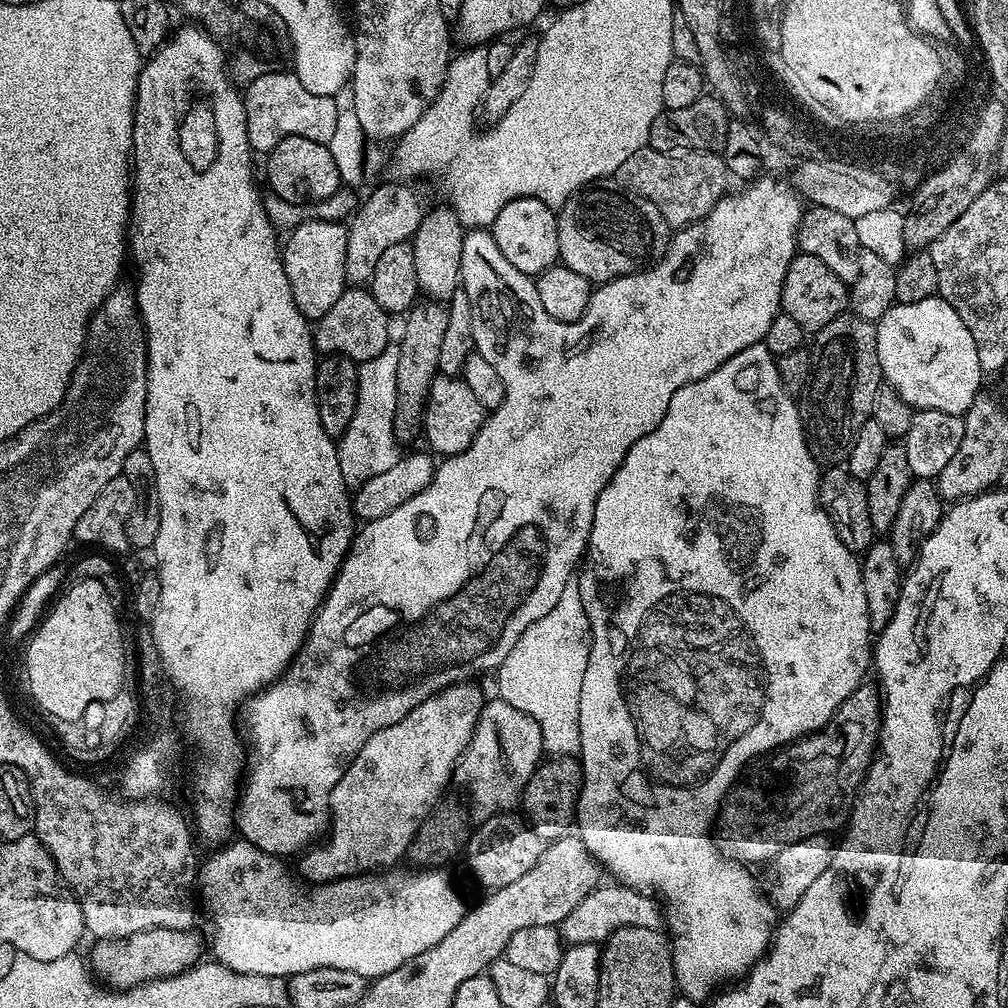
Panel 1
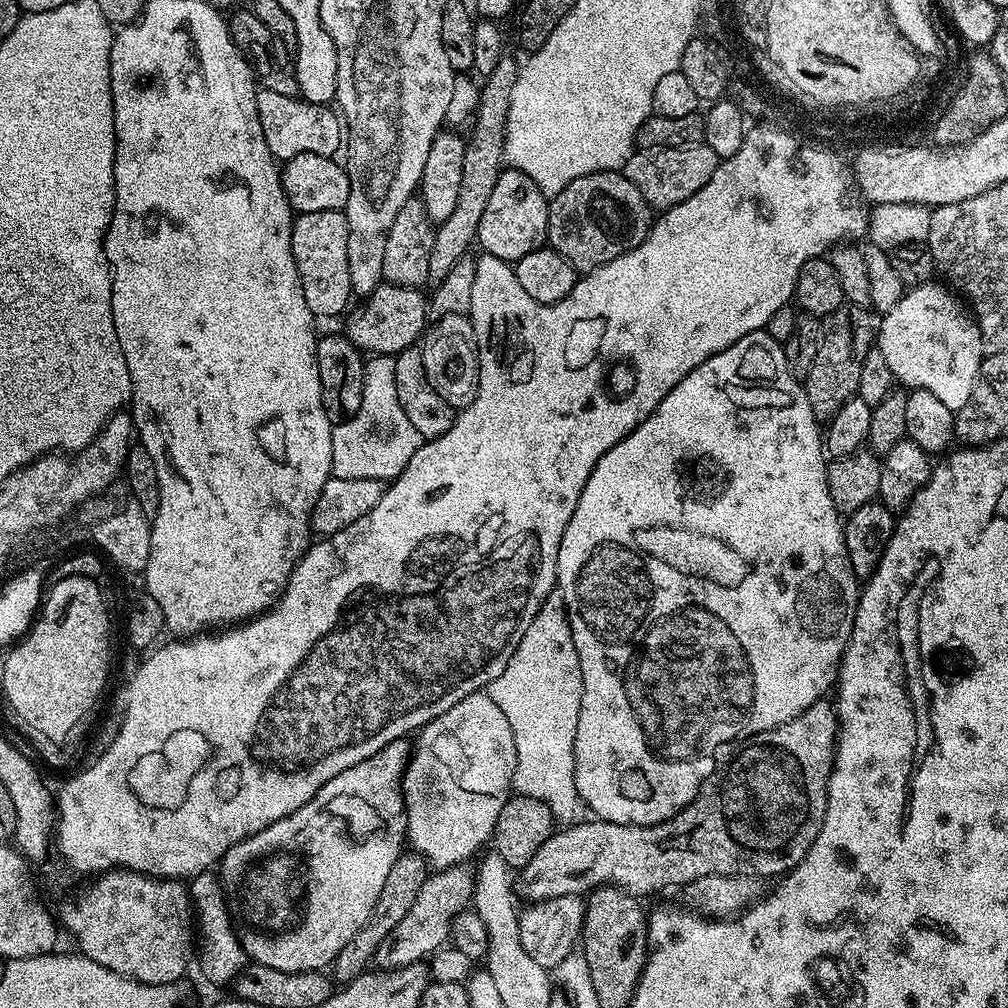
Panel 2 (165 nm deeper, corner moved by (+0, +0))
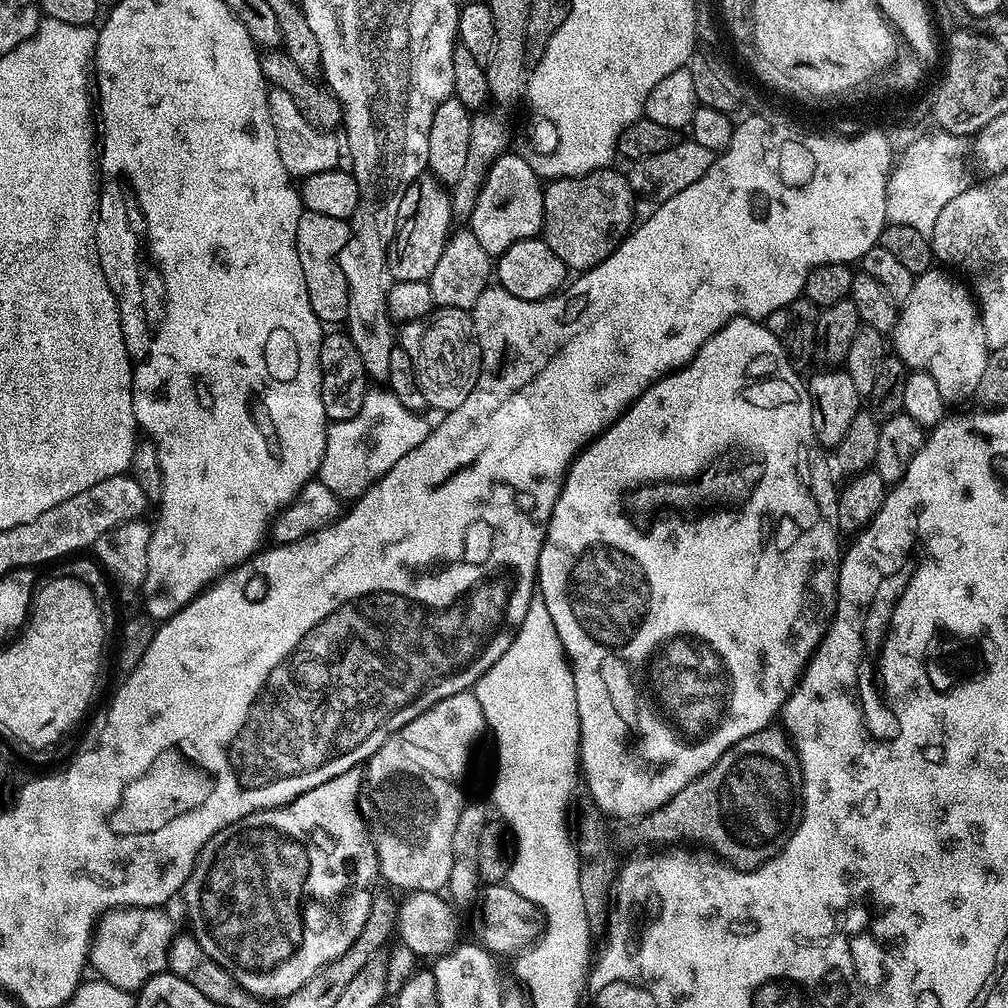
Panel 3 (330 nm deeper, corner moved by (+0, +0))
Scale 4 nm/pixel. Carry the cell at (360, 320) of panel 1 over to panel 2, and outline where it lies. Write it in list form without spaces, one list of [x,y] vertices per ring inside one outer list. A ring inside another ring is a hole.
[[[381,282],[377,288],[363,301],[361,308],[351,309],[352,317],[348,320],[346,335],[355,348],[361,353],[375,354],[377,356],[395,357],[396,353],[413,347],[424,336],[426,323],[424,319],[430,316],[430,308],[426,303],[426,296],[423,296],[420,288],[407,288],[397,284]]]

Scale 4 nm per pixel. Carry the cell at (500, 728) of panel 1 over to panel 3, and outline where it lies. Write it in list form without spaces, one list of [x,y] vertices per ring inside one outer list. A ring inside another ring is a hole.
[[[475,691],[450,694],[450,698],[442,698],[442,702],[430,706],[430,710],[418,714],[414,722],[406,722],[402,730],[386,738],[386,742],[382,742],[380,749],[366,762],[362,792],[367,807],[368,804],[372,807],[370,831],[374,846],[380,853],[380,874],[394,887],[404,888],[405,893],[440,892],[447,889],[458,812],[455,807],[428,808],[428,800],[446,799],[452,792],[452,784],[463,782],[472,747],[479,742],[483,732],[485,735],[486,725]]]

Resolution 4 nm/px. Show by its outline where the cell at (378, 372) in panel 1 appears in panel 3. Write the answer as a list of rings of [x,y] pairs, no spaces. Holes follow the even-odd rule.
[[[369,390],[364,395],[362,410],[358,410],[358,414],[354,414],[354,418],[328,424],[326,450],[320,463],[318,479],[341,501],[355,501],[356,497],[365,492],[371,484],[379,482],[388,473],[390,466],[394,466],[394,462],[398,462],[398,458],[403,458],[406,454],[410,454],[410,450],[417,448],[430,431],[429,421],[424,421],[420,412],[411,412],[406,406],[402,406],[402,402],[398,402],[398,398],[390,390],[383,391]]]

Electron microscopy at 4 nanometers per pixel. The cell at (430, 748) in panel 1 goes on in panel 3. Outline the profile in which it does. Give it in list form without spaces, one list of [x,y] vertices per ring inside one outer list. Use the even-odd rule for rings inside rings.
[[[351,768],[334,778],[330,782],[322,782],[322,786],[314,786],[314,790],[306,790],[298,798],[294,798],[288,804],[280,808],[267,808],[261,812],[250,814],[238,822],[234,822],[231,828],[222,830],[202,846],[200,855],[196,858],[196,865],[190,874],[190,878],[184,883],[182,897],[184,896],[184,908],[188,911],[188,920],[192,923],[190,934],[226,970],[232,975],[251,996],[259,998],[261,1001],[276,1000],[283,1001],[285,996],[294,994],[298,986],[305,984],[318,970],[322,970],[330,962],[334,962],[362,934],[362,926],[366,926],[366,918],[370,914],[370,906],[374,889],[377,887],[376,880],[381,879],[380,874],[380,853],[374,846],[369,825],[366,823],[366,816],[360,813],[362,808],[362,785],[364,774],[360,768]]]

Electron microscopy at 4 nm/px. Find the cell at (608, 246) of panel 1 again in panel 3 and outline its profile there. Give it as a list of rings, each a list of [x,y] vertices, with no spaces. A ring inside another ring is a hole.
[[[609,166],[585,176],[564,176],[560,180],[547,181],[542,239],[569,270],[587,272],[595,264],[601,264],[634,227],[634,193],[628,185],[627,175],[614,169]]]

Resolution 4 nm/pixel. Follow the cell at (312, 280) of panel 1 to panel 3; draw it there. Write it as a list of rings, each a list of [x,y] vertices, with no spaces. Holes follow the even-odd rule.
[[[301,211],[296,231],[298,262],[302,262],[302,275],[306,277],[306,294],[310,294],[310,310],[314,310],[314,314],[324,326],[340,326],[348,318],[350,298],[346,274],[342,274],[340,255],[345,252],[351,239],[353,235],[349,221],[330,218],[327,214]]]

